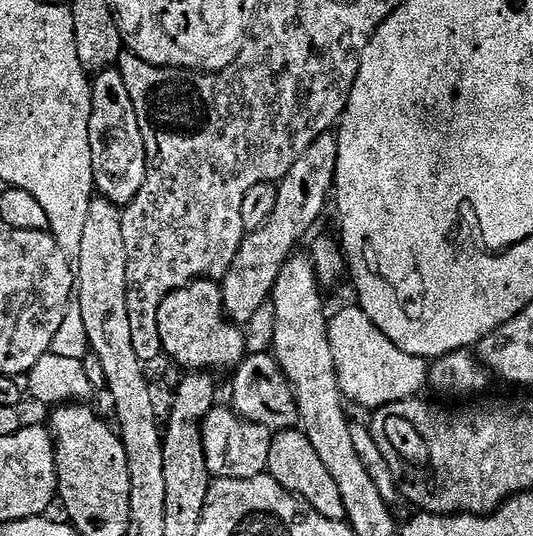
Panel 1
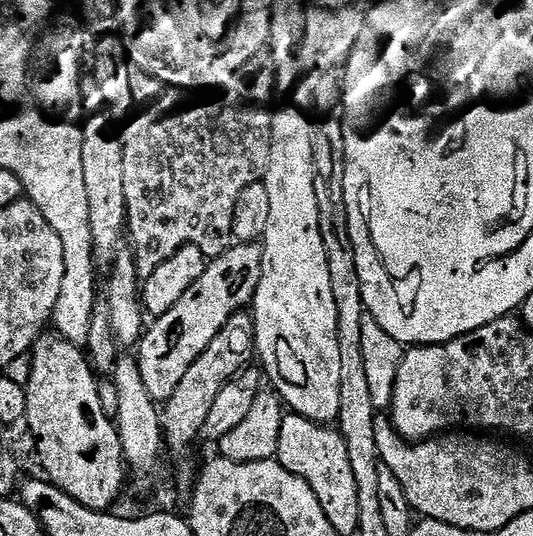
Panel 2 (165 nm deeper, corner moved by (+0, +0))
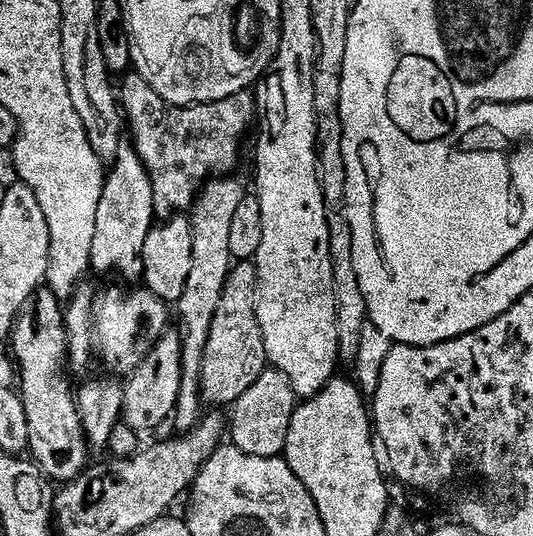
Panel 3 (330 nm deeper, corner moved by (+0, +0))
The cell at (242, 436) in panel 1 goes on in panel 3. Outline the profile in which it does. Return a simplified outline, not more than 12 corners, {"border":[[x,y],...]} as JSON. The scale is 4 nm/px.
{"border":[[277,368],[231,405],[231,447],[279,457],[298,397]]}

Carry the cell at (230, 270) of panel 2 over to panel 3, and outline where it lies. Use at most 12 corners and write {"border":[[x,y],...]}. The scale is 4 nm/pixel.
{"border":[[169,330],[124,384],[123,423],[147,434],[173,419],[180,333]]}

